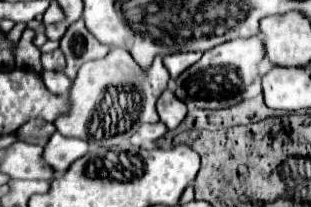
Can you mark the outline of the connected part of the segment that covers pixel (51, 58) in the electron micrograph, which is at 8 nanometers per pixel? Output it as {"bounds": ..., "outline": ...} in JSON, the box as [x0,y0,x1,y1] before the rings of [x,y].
{"bounds":[42,49,66,71],"outline":[[[56,49],[56,51],[52,51],[52,53],[42,55],[42,65],[44,65],[44,69],[48,69],[48,71],[62,71],[62,69],[66,67],[66,61],[64,61],[62,51]]]}

